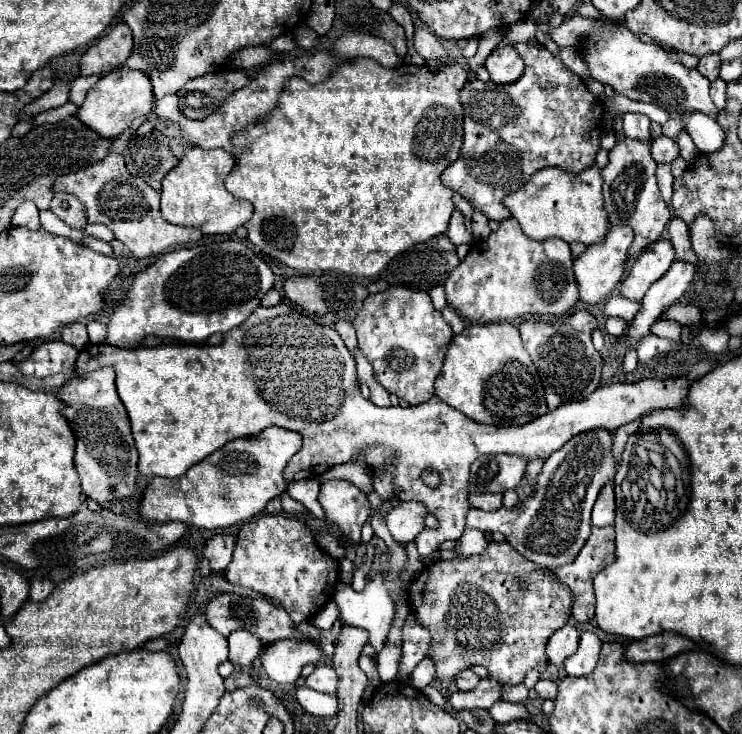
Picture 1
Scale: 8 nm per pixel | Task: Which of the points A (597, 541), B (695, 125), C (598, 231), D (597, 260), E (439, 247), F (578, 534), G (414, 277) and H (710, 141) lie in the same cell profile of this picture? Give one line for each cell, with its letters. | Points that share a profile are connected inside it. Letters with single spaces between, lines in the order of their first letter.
A
B H
C
D
E G
F

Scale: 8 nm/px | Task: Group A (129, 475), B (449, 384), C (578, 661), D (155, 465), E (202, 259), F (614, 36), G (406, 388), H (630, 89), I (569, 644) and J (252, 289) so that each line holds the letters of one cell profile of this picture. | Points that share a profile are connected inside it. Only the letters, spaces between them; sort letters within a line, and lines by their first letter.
A
B
C
D
E J
F H
G
I

